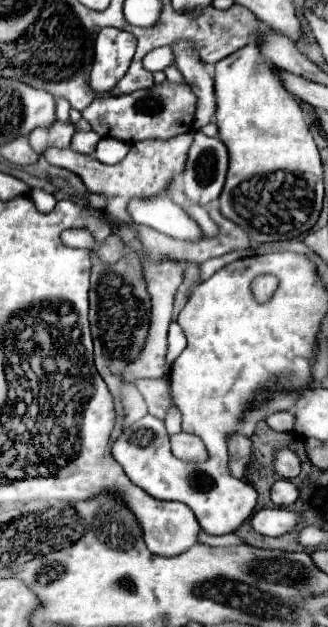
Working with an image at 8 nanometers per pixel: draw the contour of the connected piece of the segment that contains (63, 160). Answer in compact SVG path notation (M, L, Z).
M180 134L174 136L170 140L142 140L130 146L130 152L126 154L124 160L120 160L118 164L102 164L100 160L96 160L94 156L86 156L80 152L74 152L70 148L58 150L58 148L46 148L44 150L44 158L58 168L66 168L74 174L78 174L84 182L84 186L88 188L88 192L100 192L108 198L108 208L106 208L106 216L110 220L110 224L122 234L122 240L126 240L134 250L140 250L130 226L132 220L126 212L126 204L130 198L148 198L154 194L164 192L166 184L182 172L182 166L186 162L186 154L192 142L192 134Z

